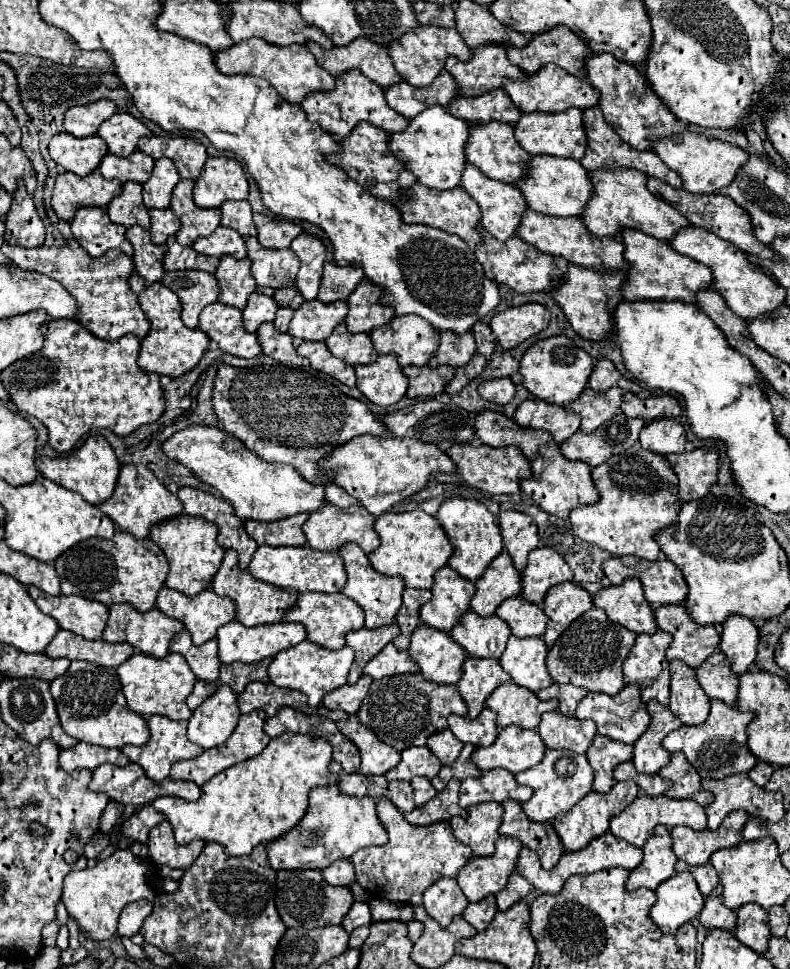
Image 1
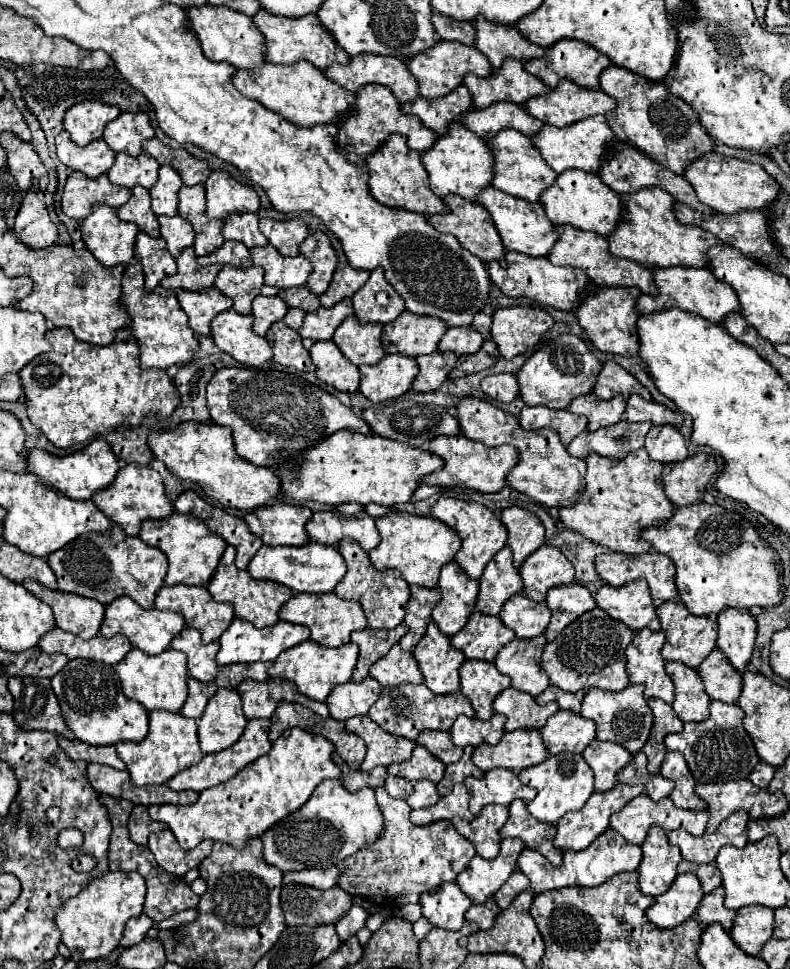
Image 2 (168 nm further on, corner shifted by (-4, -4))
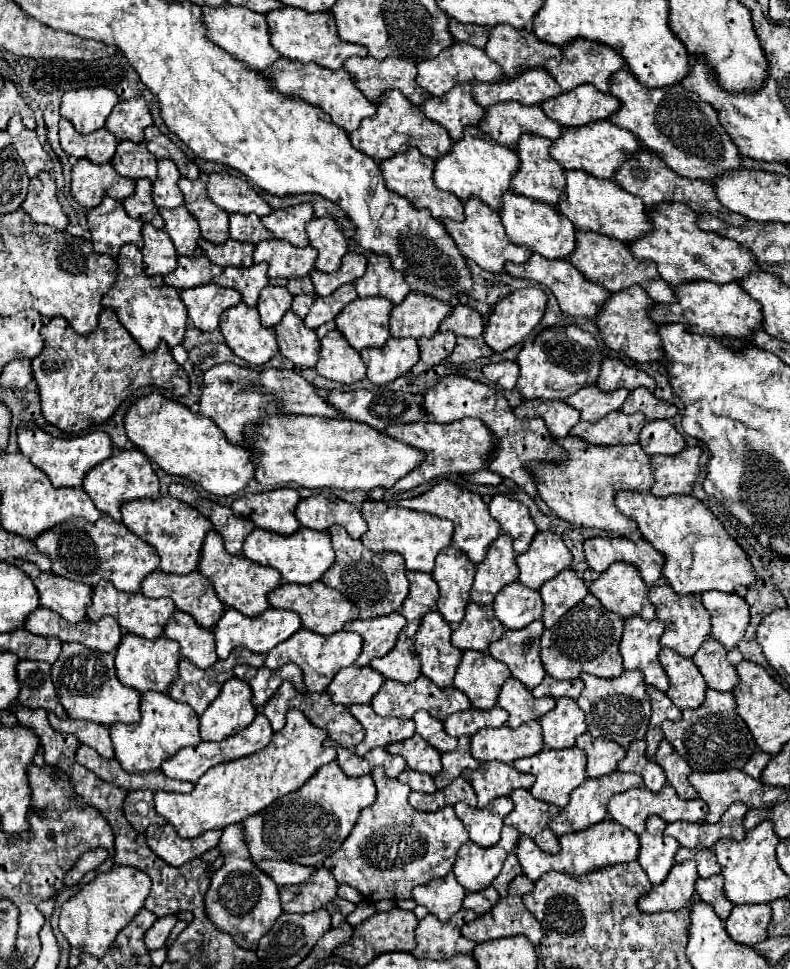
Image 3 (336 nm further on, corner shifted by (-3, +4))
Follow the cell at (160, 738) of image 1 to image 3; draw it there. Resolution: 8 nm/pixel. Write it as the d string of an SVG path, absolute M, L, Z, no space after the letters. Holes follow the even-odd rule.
M142 693L140 715L140 723L114 723L114 727L110 727L116 761L128 773L160 769L162 761L172 757L178 749L196 745L200 741L198 715L192 711L192 707L186 707L186 703L170 699L166 693Z

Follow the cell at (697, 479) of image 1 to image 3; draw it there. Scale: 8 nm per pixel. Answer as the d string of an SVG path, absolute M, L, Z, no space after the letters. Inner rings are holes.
M686 447L672 457L652 457L650 467L654 471L654 485L650 493L656 497L690 495L698 477L700 453L700 447Z

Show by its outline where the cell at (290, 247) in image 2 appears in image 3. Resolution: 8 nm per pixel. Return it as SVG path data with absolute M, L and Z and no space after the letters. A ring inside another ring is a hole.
M300 203L294 207L272 211L270 215L262 217L264 227L268 227L276 239L284 239L292 243L294 247L306 247L308 235L306 235L306 223L314 217L310 203Z

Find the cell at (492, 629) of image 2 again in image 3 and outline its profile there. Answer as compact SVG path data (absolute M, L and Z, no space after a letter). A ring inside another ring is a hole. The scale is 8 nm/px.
M470 601L466 607L466 617L454 627L452 645L462 651L488 651L488 645L498 641L502 633L504 625L496 619L492 605L478 605Z

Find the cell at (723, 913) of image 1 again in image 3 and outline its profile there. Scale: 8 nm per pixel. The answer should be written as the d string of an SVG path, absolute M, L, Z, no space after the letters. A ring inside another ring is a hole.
M714 875L714 877L708 877L708 879L698 879L696 881L696 893L700 895L702 901L706 901L706 903L710 903L714 907L716 915L722 921L726 921L726 917L730 915L734 905L724 897L722 885L724 885L722 875Z

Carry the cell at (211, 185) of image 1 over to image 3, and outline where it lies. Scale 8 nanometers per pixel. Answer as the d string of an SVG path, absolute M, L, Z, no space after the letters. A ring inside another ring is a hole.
M226 171L210 175L208 197L226 213L256 213L262 217L272 211L270 205L254 191L254 187L246 179L234 177Z

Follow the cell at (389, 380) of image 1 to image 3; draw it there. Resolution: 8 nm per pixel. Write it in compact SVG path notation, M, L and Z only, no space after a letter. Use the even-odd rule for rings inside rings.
M390 337L382 347L366 347L360 355L368 367L368 379L374 385L384 385L406 375L420 359L416 339L398 337Z

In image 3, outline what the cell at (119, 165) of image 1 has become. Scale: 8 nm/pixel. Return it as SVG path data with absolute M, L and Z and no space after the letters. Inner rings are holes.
M120 141L112 157L112 165L122 177L156 179L156 157L146 149L144 143Z

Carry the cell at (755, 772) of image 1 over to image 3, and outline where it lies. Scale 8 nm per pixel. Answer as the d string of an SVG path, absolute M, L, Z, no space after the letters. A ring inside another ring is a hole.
M756 751L756 753L748 759L748 763L744 765L744 773L750 775L752 779L760 779L762 769L766 767L768 761L770 761L770 755L768 755L768 753L764 753L764 751Z

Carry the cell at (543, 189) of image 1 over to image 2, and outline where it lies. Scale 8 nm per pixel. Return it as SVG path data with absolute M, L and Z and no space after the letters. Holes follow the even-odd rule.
M563 171L563 175L557 175L555 183L543 191L539 203L553 225L573 225L583 231L595 231L603 237L611 235L617 221L621 219L619 195L611 191L597 173L587 175L587 171Z

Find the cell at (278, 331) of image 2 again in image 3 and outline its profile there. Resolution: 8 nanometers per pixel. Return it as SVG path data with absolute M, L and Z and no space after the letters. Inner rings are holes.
M288 311L274 329L280 353L286 359L300 367L316 365L320 353L320 339L316 337L316 331L308 329L294 311Z

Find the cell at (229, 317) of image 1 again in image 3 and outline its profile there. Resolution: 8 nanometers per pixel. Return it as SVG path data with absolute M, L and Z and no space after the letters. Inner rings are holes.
M238 303L222 313L220 331L226 345L252 367L262 367L278 353L274 329L262 327L258 311L246 303Z

